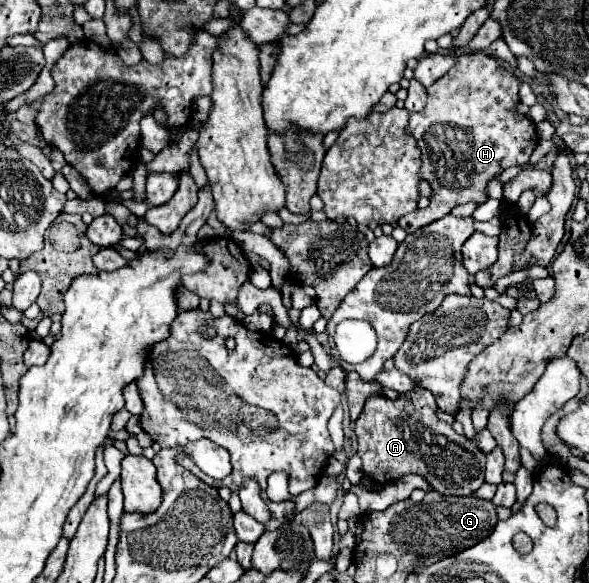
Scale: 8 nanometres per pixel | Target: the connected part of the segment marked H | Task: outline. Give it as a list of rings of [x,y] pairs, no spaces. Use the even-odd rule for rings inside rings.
[[[482,52],[458,56],[458,66],[428,88],[426,106],[420,112],[410,114],[410,124],[406,130],[410,130],[422,150],[422,178],[432,184],[430,202],[434,202],[434,210],[438,210],[438,206],[450,206],[452,210],[454,206],[470,200],[478,204],[484,202],[488,198],[486,184],[490,178],[498,176],[504,168],[522,166],[530,160],[538,136],[532,120],[516,112],[516,104],[520,102],[518,90],[520,78],[510,68]]]

